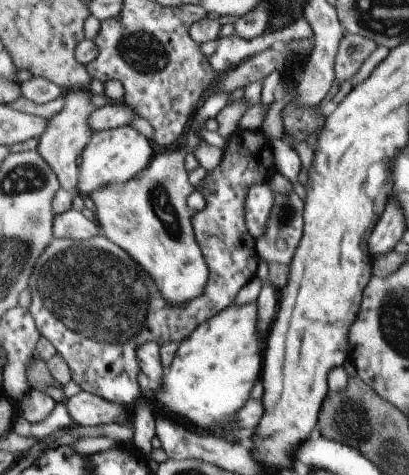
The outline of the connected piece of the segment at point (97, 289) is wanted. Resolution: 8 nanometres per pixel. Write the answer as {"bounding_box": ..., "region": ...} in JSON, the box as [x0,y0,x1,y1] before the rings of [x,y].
{"bounding_box":[29,129,277,405],"region":[[[238,129],[227,139],[227,143],[224,147],[224,156],[222,162],[217,166],[215,171],[207,173],[206,177],[200,181],[200,184],[196,187],[196,190],[200,191],[205,197],[205,208],[198,212],[194,216],[193,225],[195,226],[196,238],[199,241],[199,245],[203,249],[203,255],[207,259],[209,266],[211,267],[211,279],[209,285],[202,296],[199,296],[196,300],[188,303],[186,306],[173,307],[170,306],[164,299],[156,286],[156,281],[152,280],[152,277],[126,252],[123,251],[116,243],[113,243],[105,234],[94,237],[90,240],[74,240],[71,238],[57,238],[47,248],[47,251],[38,256],[38,262],[35,266],[33,277],[31,278],[31,285],[29,286],[32,292],[32,303],[29,310],[32,313],[33,319],[37,324],[38,330],[42,333],[42,336],[46,340],[50,341],[50,344],[54,346],[57,353],[62,356],[66,361],[69,371],[71,373],[71,379],[83,390],[98,396],[101,396],[104,400],[116,403],[118,405],[132,405],[136,403],[142,395],[142,389],[138,385],[138,373],[142,372],[139,365],[139,358],[137,357],[137,346],[140,342],[158,342],[160,345],[162,342],[168,342],[169,340],[182,341],[186,340],[195,330],[199,328],[201,324],[206,321],[212,320],[217,317],[221,312],[224,312],[227,308],[230,308],[236,300],[236,297],[240,294],[240,291],[256,277],[256,271],[258,271],[258,259],[259,254],[256,251],[255,238],[251,235],[251,231],[248,230],[247,225],[247,211],[246,202],[249,188],[257,182],[267,182],[277,172],[274,163],[274,153],[272,153],[272,147],[270,141],[263,136],[260,131],[245,131]]]}

